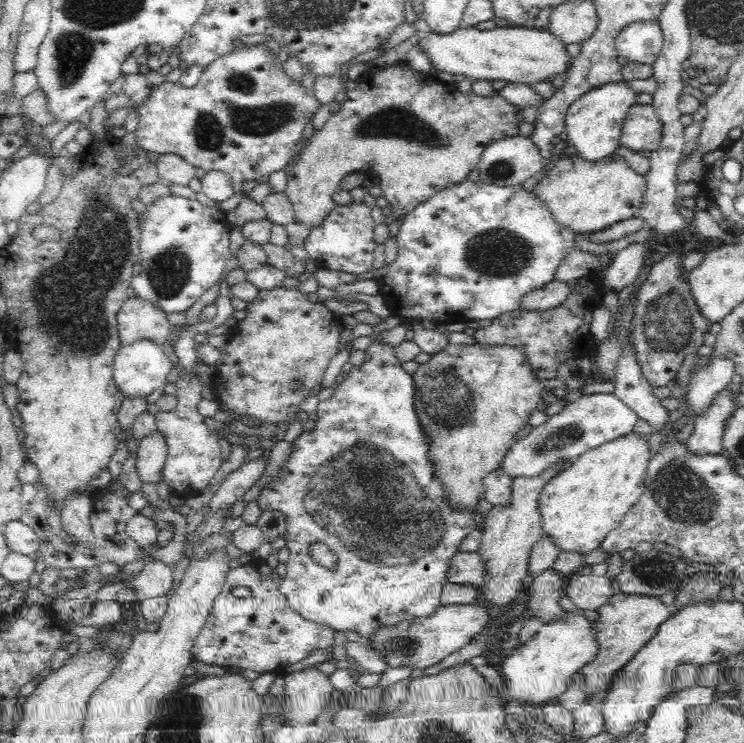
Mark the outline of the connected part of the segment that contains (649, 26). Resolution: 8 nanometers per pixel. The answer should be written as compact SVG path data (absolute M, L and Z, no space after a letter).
M632 22L615 36L615 52L628 62L652 65L663 49L658 22Z

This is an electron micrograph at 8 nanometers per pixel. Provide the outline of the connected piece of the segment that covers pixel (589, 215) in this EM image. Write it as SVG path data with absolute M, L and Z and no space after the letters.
M575 153L560 155L546 176L534 186L532 195L550 211L556 224L582 235L637 216L644 192L643 176L628 168L616 153L594 162Z

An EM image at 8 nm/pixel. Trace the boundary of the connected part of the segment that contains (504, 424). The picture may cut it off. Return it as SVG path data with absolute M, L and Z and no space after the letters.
M474 341L470 344L448 343L446 348L434 354L433 358L429 362L420 364L413 375L414 387L416 387L416 398L414 398L415 408L417 408L418 419L420 419L420 423L422 423L424 433L428 434L428 436L432 438L432 450L430 450L432 454L430 454L430 459L432 459L434 467L436 467L436 475L438 475L440 482L446 485L446 491L448 491L450 503L452 503L454 507L466 507L466 509L470 509L470 511L472 511L472 508L476 506L477 501L483 496L483 478L488 473L502 465L502 460L504 460L506 452L510 450L510 446L513 444L516 432L528 424L530 413L536 410L538 403L542 400L545 392L545 388L542 386L542 381L535 374L534 369L532 369L532 365L530 364L530 361L528 361L526 353L522 351L522 347L508 344L483 345L478 341Z

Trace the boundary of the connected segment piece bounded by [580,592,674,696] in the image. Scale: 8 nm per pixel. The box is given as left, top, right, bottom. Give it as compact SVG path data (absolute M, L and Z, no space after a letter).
M614 593L607 604L592 616L601 652L588 667L580 671L586 676L586 696L597 691L607 691L614 673L626 666L630 659L653 640L661 625L672 616L674 612L663 602L661 596Z

